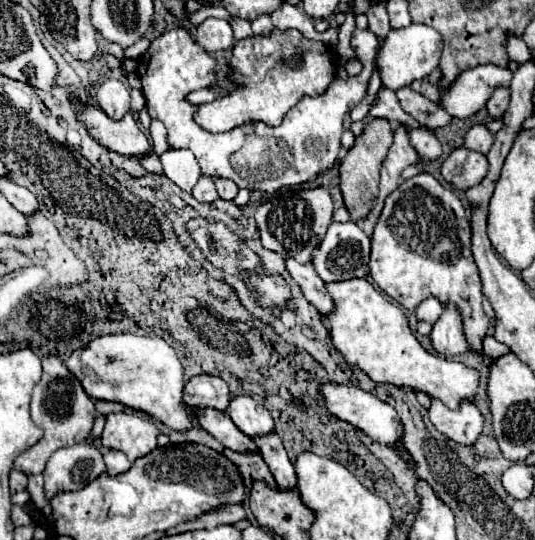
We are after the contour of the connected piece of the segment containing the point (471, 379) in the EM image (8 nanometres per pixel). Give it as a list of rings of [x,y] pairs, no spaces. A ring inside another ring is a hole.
[[[353,278],[327,284],[327,290],[337,304],[337,312],[327,316],[325,322],[335,348],[345,356],[349,366],[357,366],[373,382],[425,392],[427,396],[445,402],[453,410],[457,410],[463,400],[473,400],[477,396],[481,380],[479,370],[427,352],[413,336],[403,310],[381,296],[381,292],[369,280]]]

